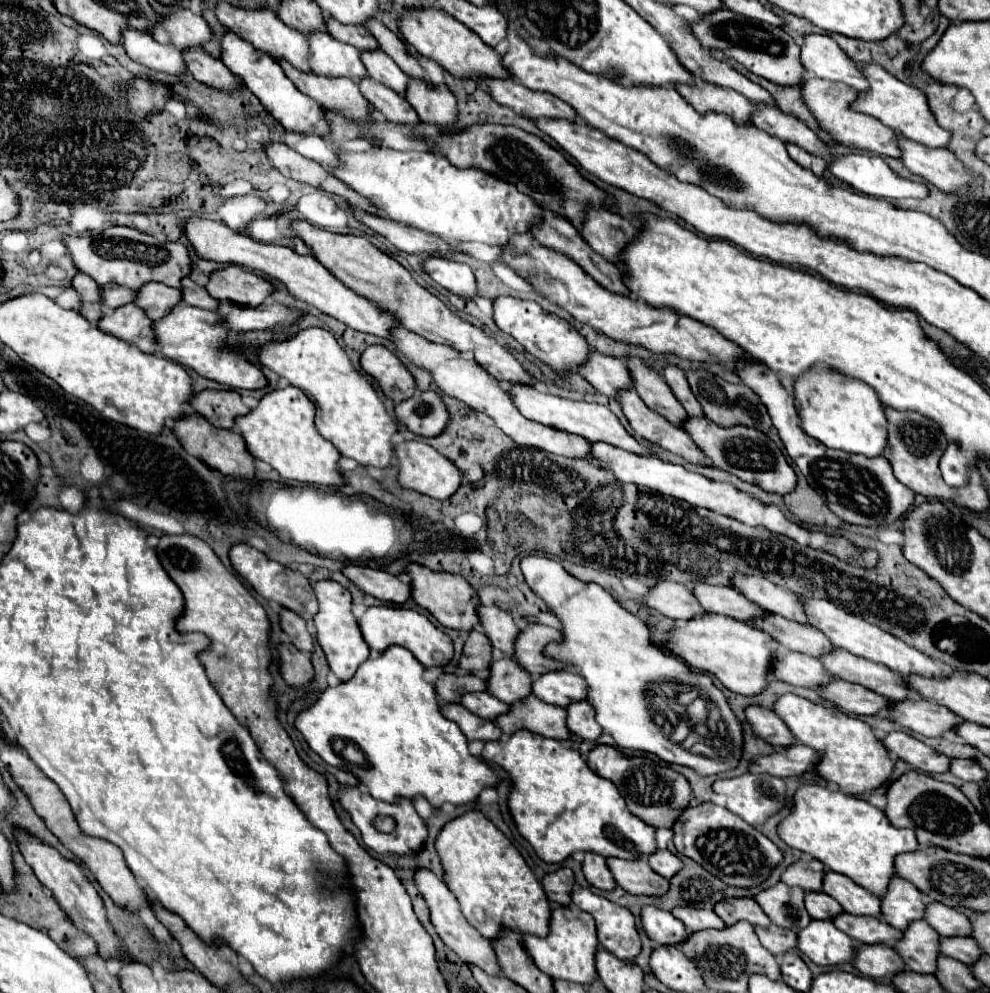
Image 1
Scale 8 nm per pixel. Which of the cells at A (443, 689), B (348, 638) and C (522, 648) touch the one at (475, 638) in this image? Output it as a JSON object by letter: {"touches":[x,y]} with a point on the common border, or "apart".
{"A":{"touches":[465,672]},"B":"apart","C":"apart"}

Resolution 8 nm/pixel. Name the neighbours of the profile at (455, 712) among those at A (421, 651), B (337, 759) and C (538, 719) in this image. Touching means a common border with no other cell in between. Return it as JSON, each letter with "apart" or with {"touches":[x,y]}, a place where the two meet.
{"A":"apart","B":{"touches":[454,722]},"C":{"touches":[499,727]}}

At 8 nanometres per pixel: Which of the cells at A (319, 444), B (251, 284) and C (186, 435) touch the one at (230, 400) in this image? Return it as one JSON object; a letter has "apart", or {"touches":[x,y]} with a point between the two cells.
{"A":{"touches":[239,416]},"B":"apart","C":{"touches":[211,423]}}

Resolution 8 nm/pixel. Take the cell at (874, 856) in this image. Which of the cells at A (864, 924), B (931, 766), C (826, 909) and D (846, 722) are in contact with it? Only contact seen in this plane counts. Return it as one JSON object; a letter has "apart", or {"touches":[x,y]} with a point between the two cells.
{"A":"apart","B":"apart","C":"apart","D":{"touches":[841,790]}}

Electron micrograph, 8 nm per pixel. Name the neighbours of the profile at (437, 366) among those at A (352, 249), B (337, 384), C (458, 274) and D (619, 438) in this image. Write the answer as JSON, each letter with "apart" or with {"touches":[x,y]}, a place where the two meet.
{"A":{"touches":[458,352]},"B":"apart","C":"apart","D":{"touches":[543,424]}}

